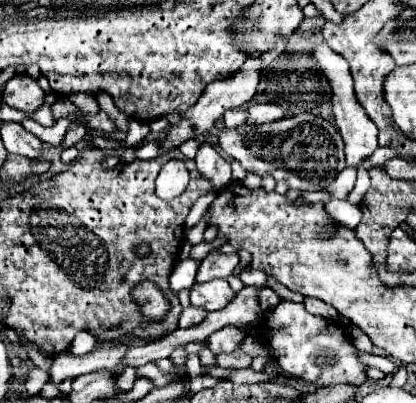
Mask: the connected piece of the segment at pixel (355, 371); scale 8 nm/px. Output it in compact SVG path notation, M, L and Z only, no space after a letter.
M282 301L274 311L266 315L266 321L258 329L258 337L268 345L272 357L280 363L286 377L304 379L314 385L362 385L366 377L366 365L358 359L356 347L350 343L346 333L332 321L310 315L302 303Z

